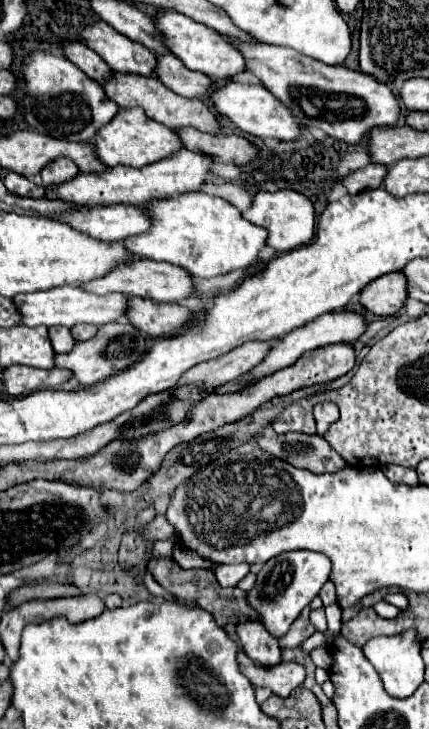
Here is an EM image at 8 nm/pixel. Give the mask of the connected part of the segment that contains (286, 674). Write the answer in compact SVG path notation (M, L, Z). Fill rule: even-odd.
M239 650L237 654L237 662L241 672L249 678L253 686L269 688L273 694L281 698L287 698L305 680L305 668L297 662L281 662L277 666L267 668L257 664L255 660L251 662L251 658L245 656L243 650Z

